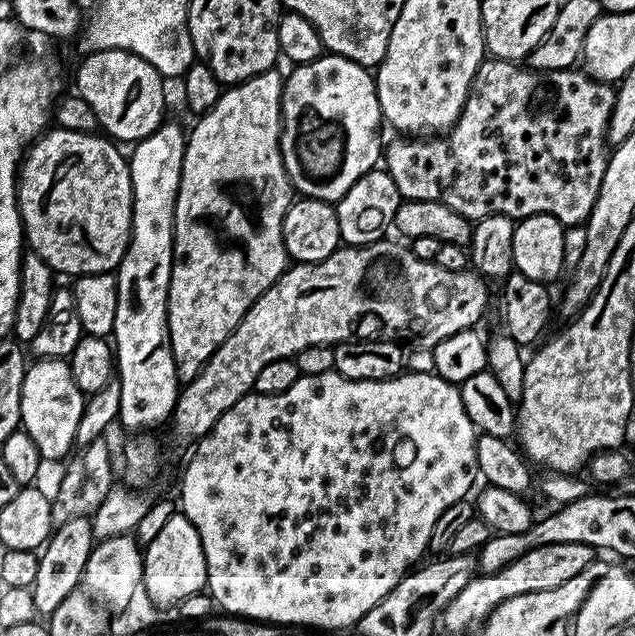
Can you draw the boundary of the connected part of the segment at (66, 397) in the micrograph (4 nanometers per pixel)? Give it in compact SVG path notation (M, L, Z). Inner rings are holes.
M40 358L32 363L27 365L22 382L20 423L23 431L28 432L30 438L34 438L34 446L38 446L40 455L45 461L60 459L63 461L76 444L76 431L78 422L82 422L86 396L78 390L72 372L64 360Z

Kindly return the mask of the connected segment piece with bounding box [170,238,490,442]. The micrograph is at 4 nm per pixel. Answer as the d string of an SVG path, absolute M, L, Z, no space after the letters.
M385 238L374 242L373 244L361 244L359 246L341 246L336 249L334 254L330 254L330 258L326 258L322 262L314 262L313 264L293 263L285 272L277 279L275 284L271 284L252 304L250 310L246 310L246 314L242 318L242 322L238 322L238 326L228 335L226 342L222 342L222 346L218 346L218 350L214 350L214 354L204 364L201 370L190 383L183 385L179 389L176 397L176 405L170 417L170 425L172 424L172 432L180 440L189 440L195 442L200 437L205 436L214 426L214 422L218 422L218 418L222 418L222 414L226 410L230 410L230 406L234 406L234 402L241 400L243 396L248 395L256 386L258 373L264 369L269 362L275 360L287 360L295 357L296 353L306 350L310 346L318 346L319 344L327 344L335 346L343 344L344 341L350 339L357 340L383 340L393 339L397 342L405 342L404 340L412 340L431 348L444 338L448 338L451 334L461 332L462 329L473 328L478 324L478 320L483 316L488 304L488 287L489 283L480 274L474 270L464 269L462 271L443 270L435 264L435 261L429 261L418 258L409 245L390 242L391 239Z

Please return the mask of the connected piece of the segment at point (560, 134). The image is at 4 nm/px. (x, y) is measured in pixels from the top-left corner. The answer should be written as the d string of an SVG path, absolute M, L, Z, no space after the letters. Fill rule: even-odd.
M485 58L482 63L478 66L478 70L474 74L474 82L470 86L468 91L468 97L464 103L464 109L462 114L456 119L455 124L448 129L446 134L437 135L435 138L396 138L400 140L387 141L386 147L382 152L382 164L383 167L390 174L390 178L394 178L394 186L398 186L401 197L404 200L440 200L446 206L450 206L450 210L454 210L458 214L468 217L469 221L475 222L481 220L483 216L510 216L513 218L523 218L525 216L532 216L535 213L548 213L552 217L558 218L560 224L564 227L577 227L583 225L590 214L590 210L593 209L594 202L597 201L598 190L601 189L602 178L605 174L606 166L608 165L608 157L610 155L610 148L608 145L608 124L612 121L612 111L616 105L616 88L611 83L596 80L594 77L588 75L587 71L579 70L576 72L575 67L563 68L562 70L550 70L549 72L537 72L535 68L527 66L521 66L519 63L510 60L498 60L495 58Z

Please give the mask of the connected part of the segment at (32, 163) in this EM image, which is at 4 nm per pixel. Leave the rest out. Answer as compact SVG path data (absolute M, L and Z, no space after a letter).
M52 126L45 131L44 135L32 141L28 151L24 153L24 159L20 161L20 175L16 181L16 204L20 208L20 217L24 223L24 239L27 247L38 253L52 267L53 273L65 272L69 278L75 278L99 272L115 273L120 267L128 249L128 241L132 239L132 179L125 153L123 156L115 147L119 148L107 135Z

